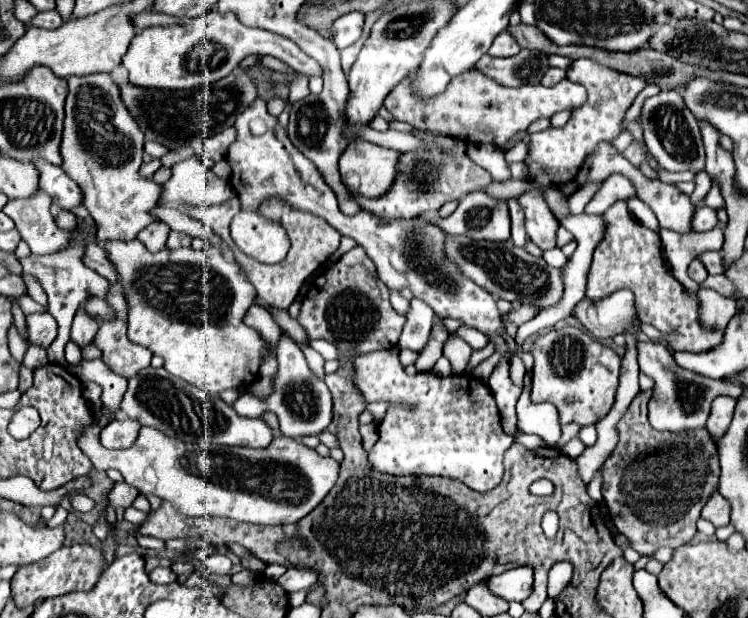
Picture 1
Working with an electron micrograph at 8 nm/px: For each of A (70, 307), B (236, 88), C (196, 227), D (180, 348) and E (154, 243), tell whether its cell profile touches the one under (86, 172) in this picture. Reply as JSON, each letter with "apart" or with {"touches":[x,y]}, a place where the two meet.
{"A":{"touches":[95,223]},"B":{"touches":[128,112]},"C":{"touches":[154,215]},"D":{"touches":[120,240]},"E":{"touches":[146,227]}}

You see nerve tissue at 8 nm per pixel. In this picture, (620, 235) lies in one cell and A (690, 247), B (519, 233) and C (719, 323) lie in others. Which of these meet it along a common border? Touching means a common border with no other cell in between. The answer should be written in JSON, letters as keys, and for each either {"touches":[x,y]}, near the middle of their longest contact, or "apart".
{"A":{"touches":[670,268]},"B":"apart","C":{"touches":[701,320]}}

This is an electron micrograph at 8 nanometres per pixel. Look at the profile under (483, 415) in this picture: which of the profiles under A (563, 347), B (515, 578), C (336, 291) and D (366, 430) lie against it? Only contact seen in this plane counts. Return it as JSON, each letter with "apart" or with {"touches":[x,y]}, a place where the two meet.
{"A":"apart","B":"apart","C":{"touches":[367,353]},"D":{"touches":[377,440]}}

